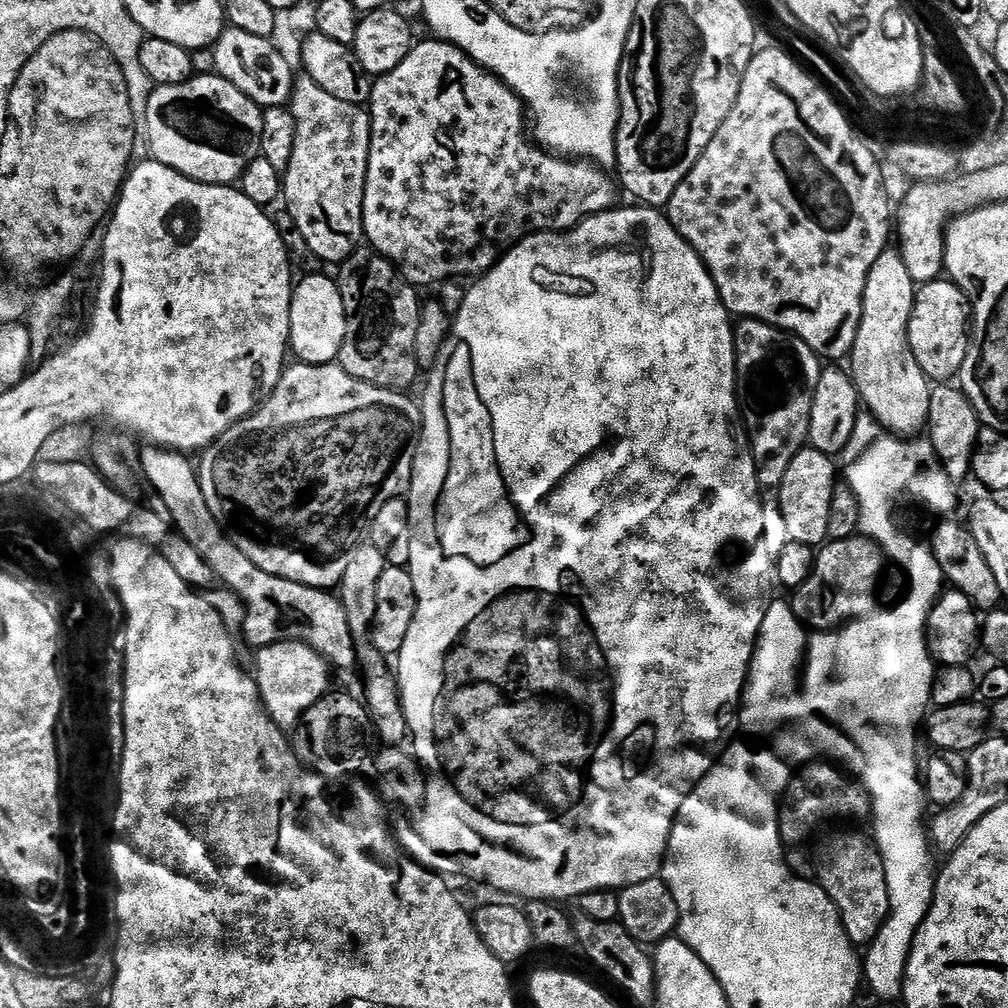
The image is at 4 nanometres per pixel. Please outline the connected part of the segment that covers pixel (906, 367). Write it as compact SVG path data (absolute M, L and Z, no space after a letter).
M884 251L878 258L878 262L874 262L874 266L870 269L870 276L866 278L858 338L854 338L854 346L850 353L850 361L852 360L850 375L857 390L860 391L861 405L884 427L885 432L901 438L912 438L925 431L933 390L928 375L922 370L922 366L918 366L914 358L908 337L917 287L910 278L910 270L906 270L906 262L902 262L899 251Z

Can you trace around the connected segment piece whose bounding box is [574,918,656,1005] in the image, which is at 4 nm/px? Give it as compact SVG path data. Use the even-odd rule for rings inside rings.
M577 919L574 924L579 947L584 947L588 960L600 972L605 972L630 999L636 1004L653 1003L656 995L656 972L652 969L652 956L645 945L639 944L624 929L624 925L611 920L610 922L594 922L593 920Z

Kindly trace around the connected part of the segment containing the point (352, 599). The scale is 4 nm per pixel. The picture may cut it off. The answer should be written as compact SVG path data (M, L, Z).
M367 542L356 545L346 562L346 570L338 585L338 595L350 622L350 634L356 642L356 658L359 667L364 667L364 696L366 707L374 725L374 736L388 746L400 746L409 739L410 728L404 722L404 706L400 702L400 685L397 677L387 668L385 657L372 645L370 635L376 621L376 599L378 598L378 578L382 578L386 567L384 552L378 546Z

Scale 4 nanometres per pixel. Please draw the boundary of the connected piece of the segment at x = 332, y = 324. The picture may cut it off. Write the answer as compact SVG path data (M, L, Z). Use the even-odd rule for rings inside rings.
M305 275L304 280L295 285L292 290L292 305L290 306L290 352L302 364L331 364L342 350L342 338L346 338L346 306L342 302L340 285L331 275Z

